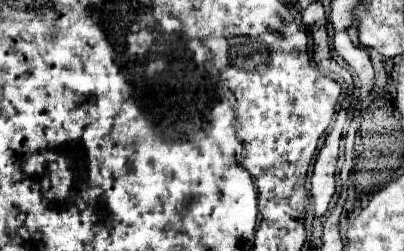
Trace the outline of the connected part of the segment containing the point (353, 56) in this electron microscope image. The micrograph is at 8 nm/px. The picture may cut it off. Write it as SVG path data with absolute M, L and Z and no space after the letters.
M335 32L333 42L335 42L333 46L335 46L337 54L357 72L359 82L361 82L361 92L369 94L375 84L375 76L373 76L373 64L369 60L367 50L361 46L355 46L351 42L351 38L347 36L347 32Z

